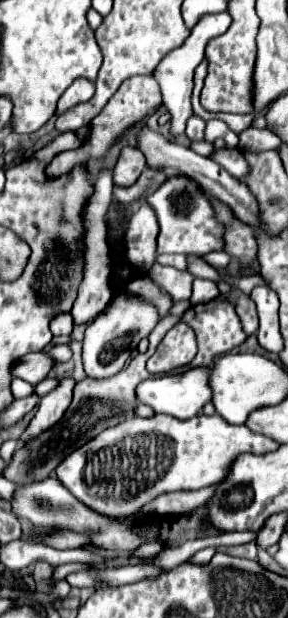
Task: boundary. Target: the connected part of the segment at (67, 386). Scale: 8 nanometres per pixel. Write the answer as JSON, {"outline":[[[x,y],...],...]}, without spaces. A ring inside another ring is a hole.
{"outline":[[[65,377],[59,381],[55,391],[47,393],[39,401],[35,417],[31,419],[27,431],[21,435],[23,441],[27,441],[31,435],[39,435],[39,431],[45,431],[47,427],[55,425],[55,421],[59,421],[59,417],[63,417],[63,413],[67,411],[69,403],[71,403],[71,397],[73,397],[73,385],[75,385],[75,381],[71,377]]]}

